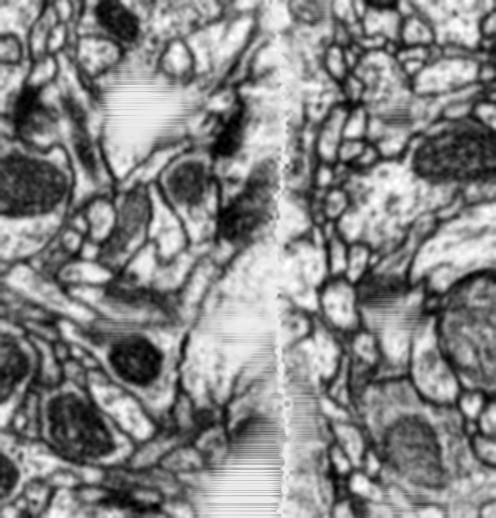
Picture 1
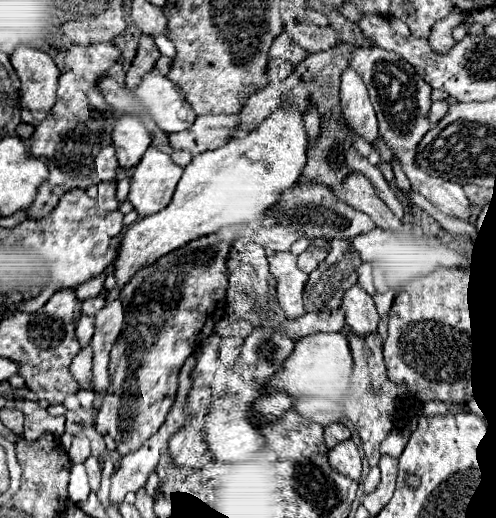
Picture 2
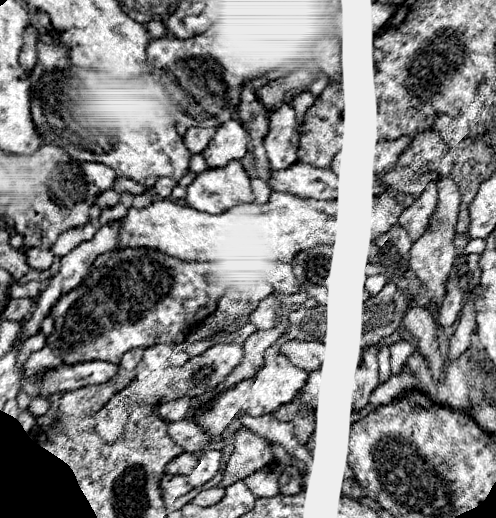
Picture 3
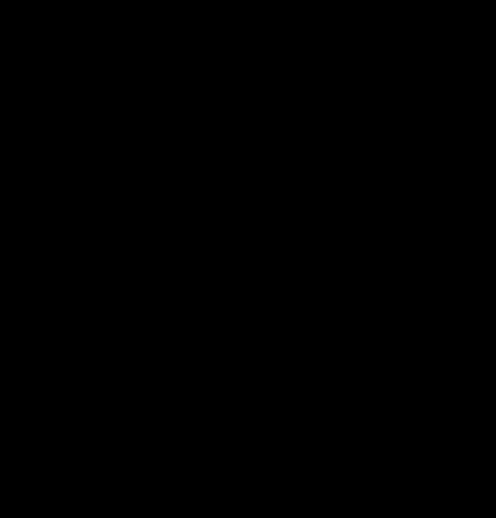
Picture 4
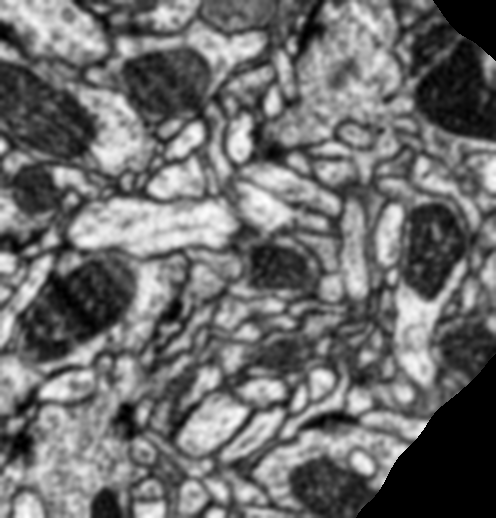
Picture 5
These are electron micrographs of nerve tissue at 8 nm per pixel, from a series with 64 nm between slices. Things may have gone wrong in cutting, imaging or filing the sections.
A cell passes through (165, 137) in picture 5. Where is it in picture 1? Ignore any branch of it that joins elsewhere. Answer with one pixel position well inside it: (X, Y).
(359, 258)

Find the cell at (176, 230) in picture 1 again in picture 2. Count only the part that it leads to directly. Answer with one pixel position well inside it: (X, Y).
(291, 279)

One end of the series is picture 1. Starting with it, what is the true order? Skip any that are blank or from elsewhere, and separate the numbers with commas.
1, 2, 3, 5

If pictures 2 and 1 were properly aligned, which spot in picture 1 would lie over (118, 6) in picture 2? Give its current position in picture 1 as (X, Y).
(366, 432)

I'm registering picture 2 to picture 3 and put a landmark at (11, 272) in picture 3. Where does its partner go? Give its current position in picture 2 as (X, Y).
(56, 425)

